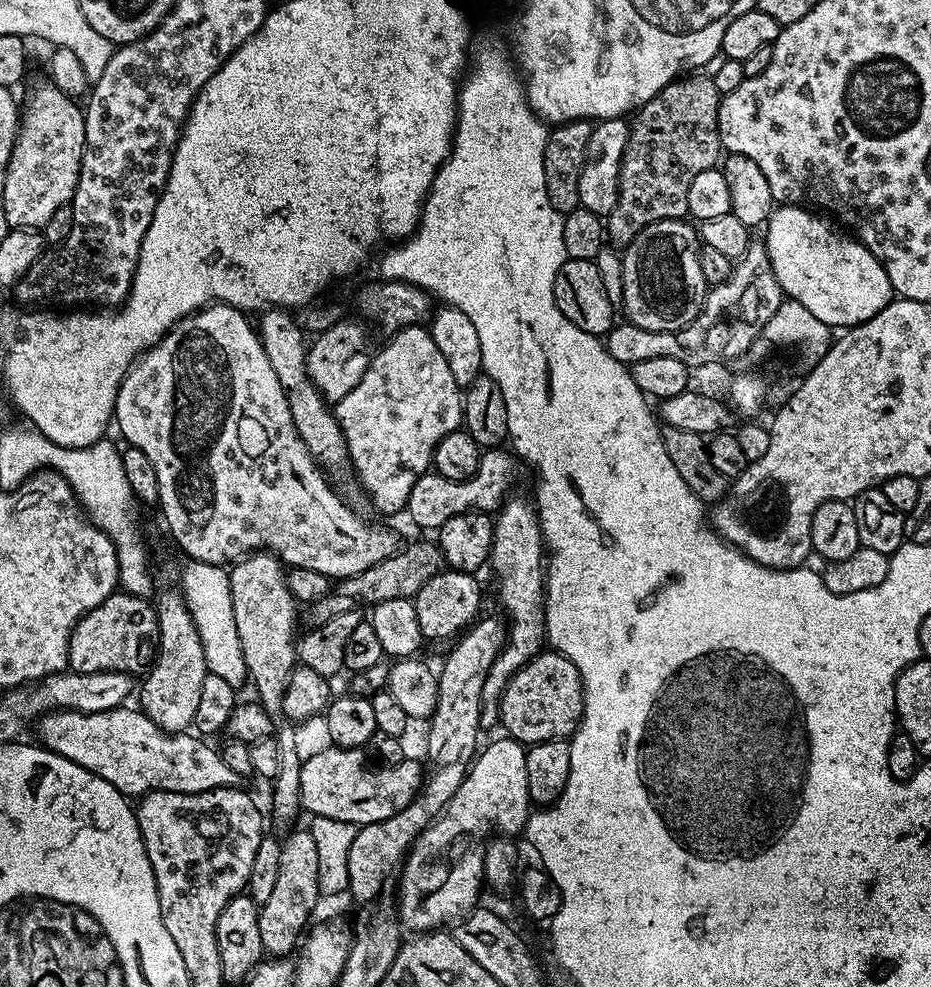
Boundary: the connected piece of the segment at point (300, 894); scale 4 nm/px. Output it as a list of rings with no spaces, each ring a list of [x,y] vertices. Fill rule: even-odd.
[[[309,830],[292,832],[280,840],[282,858],[278,865],[278,878],[269,900],[260,905],[258,930],[262,933],[262,946],[272,958],[284,958],[301,943],[302,933],[313,919],[312,911],[322,900],[318,886],[318,857],[314,835]]]

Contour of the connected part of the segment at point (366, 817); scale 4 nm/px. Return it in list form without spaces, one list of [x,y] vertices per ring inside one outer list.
[[[327,746],[321,752],[305,759],[300,766],[300,806],[305,813],[312,816],[325,816],[338,819],[339,822],[352,823],[357,826],[382,822],[386,818],[394,818],[398,810],[410,806],[410,802],[420,793],[420,786],[424,782],[425,769],[411,758],[399,760],[396,764],[380,766],[375,772],[372,768],[364,768],[360,761],[361,753],[355,748],[338,748]]]

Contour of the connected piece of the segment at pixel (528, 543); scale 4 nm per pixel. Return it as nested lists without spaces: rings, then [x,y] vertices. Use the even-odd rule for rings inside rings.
[[[509,499],[504,507],[495,513],[492,525],[492,551],[490,553],[490,568],[496,571],[496,588],[500,591],[500,604],[508,615],[506,627],[508,639],[505,640],[498,658],[494,658],[494,666],[490,666],[490,674],[486,674],[486,682],[482,682],[482,706],[480,707],[480,727],[497,727],[500,719],[500,695],[506,686],[518,674],[522,666],[526,666],[546,648],[546,633],[544,631],[544,605],[546,603],[546,572],[542,565],[546,560],[546,541],[540,530],[539,515],[531,503],[524,500]]]

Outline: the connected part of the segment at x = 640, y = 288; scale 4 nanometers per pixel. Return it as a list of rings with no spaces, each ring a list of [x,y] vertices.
[[[683,219],[659,220],[646,226],[623,249],[622,282],[627,323],[642,330],[677,332],[686,327],[704,306],[710,282],[702,274],[698,232]]]

